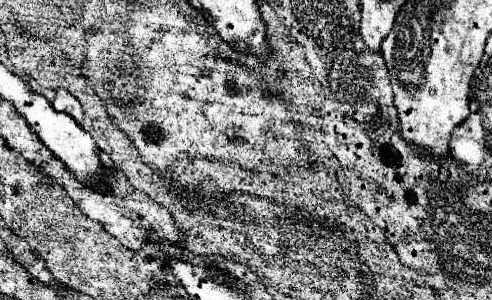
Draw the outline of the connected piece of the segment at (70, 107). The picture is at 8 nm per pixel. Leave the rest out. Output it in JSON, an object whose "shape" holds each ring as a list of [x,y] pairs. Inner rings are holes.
{"shape":[[[58,89],[56,91],[56,97],[52,101],[52,107],[56,111],[66,111],[68,115],[72,115],[78,123],[82,123],[84,119],[84,111],[82,111],[82,105],[78,103],[78,99],[74,95],[70,95],[66,89]]]}

